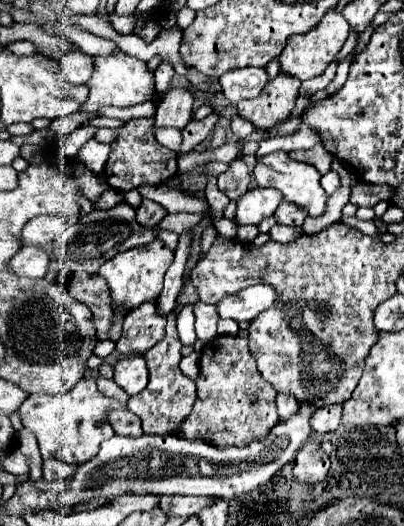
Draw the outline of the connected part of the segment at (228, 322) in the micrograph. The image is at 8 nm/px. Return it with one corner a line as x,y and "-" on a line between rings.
221,319
217,325
217,333
221,335
237,335
237,331
239,331
239,325
235,319

